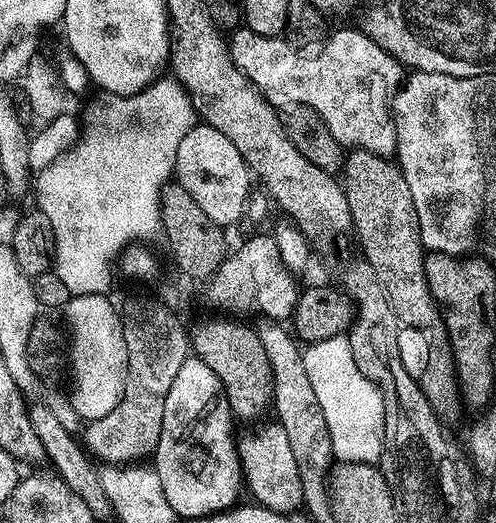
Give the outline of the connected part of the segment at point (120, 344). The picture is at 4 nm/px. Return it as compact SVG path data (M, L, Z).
M73 295L66 314L72 326L72 395L70 402L81 420L106 417L122 401L128 380L128 354L124 321L108 295Z

